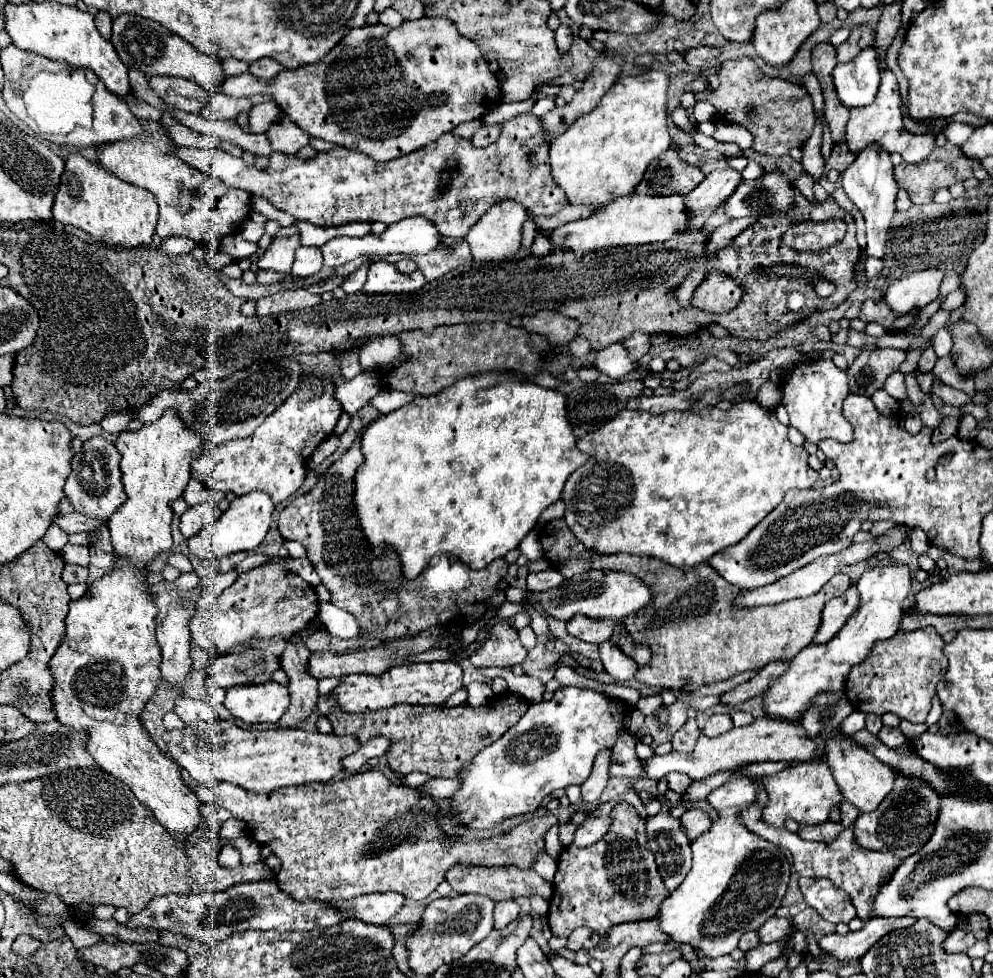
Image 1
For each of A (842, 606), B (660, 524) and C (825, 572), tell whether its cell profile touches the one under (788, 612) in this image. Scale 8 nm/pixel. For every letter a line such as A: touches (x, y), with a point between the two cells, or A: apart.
A: touches (823, 608)
B: touches (625, 552)
C: touches (785, 600)

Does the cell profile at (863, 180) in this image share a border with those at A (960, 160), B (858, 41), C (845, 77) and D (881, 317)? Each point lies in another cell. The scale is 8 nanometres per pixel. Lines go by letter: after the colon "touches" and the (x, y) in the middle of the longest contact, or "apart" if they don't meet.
A: touches (895, 178)
B: apart
C: apart
D: apart

